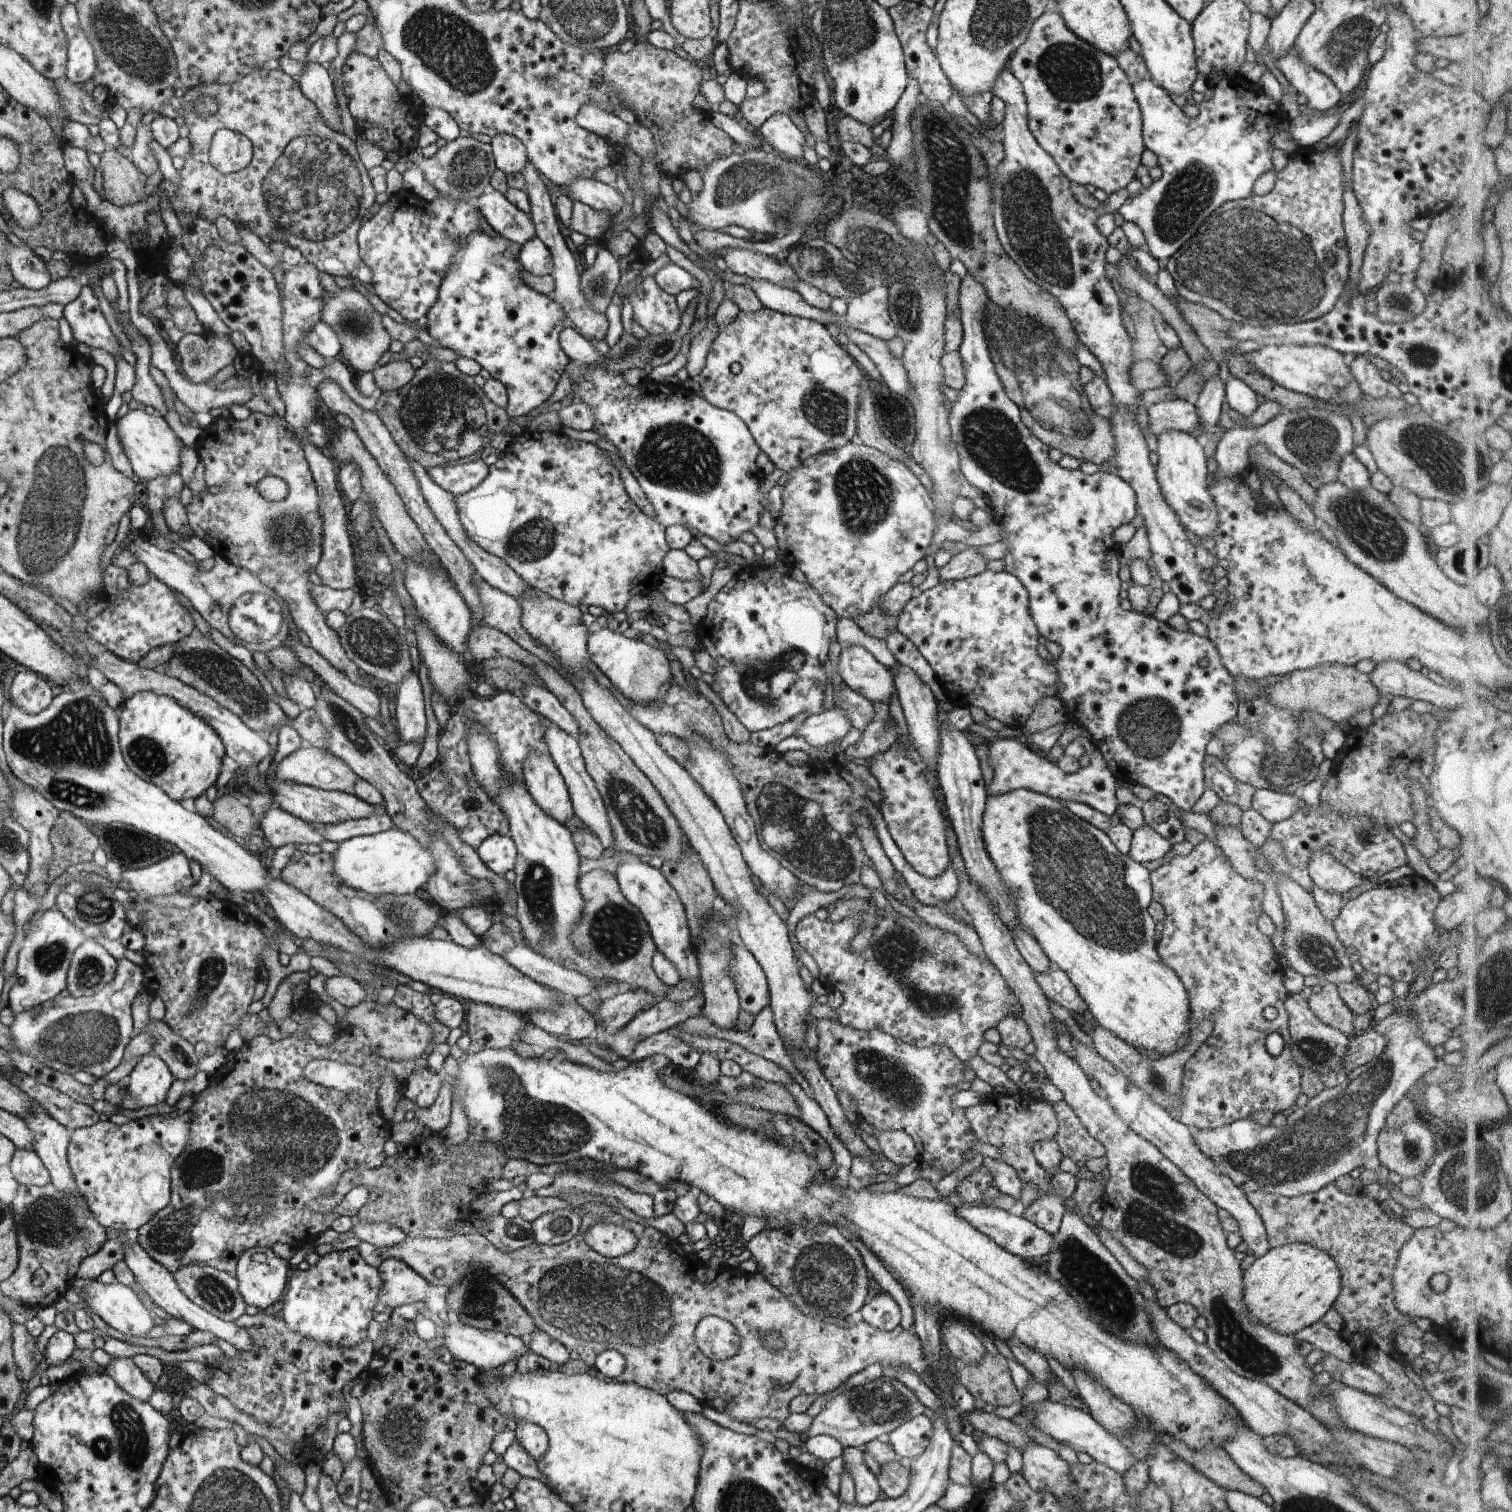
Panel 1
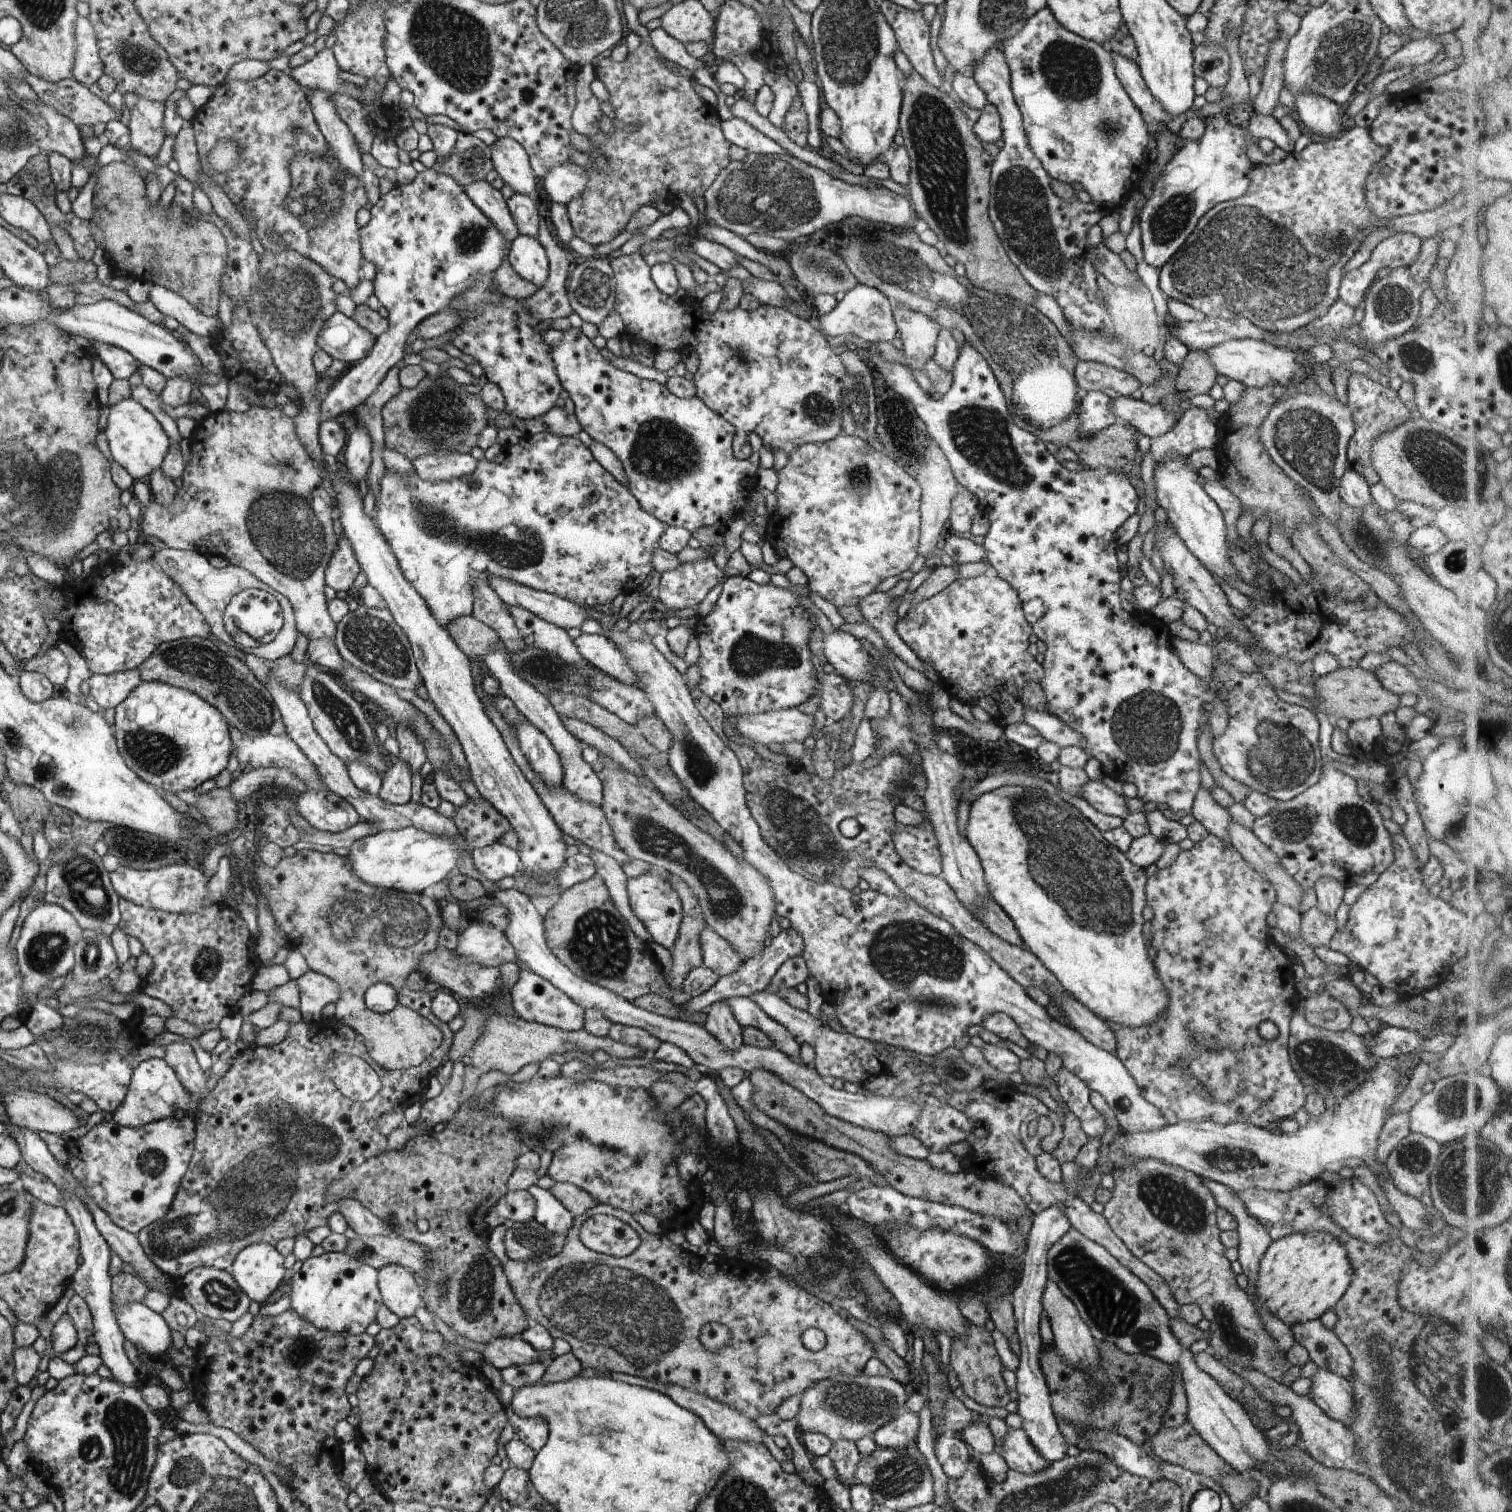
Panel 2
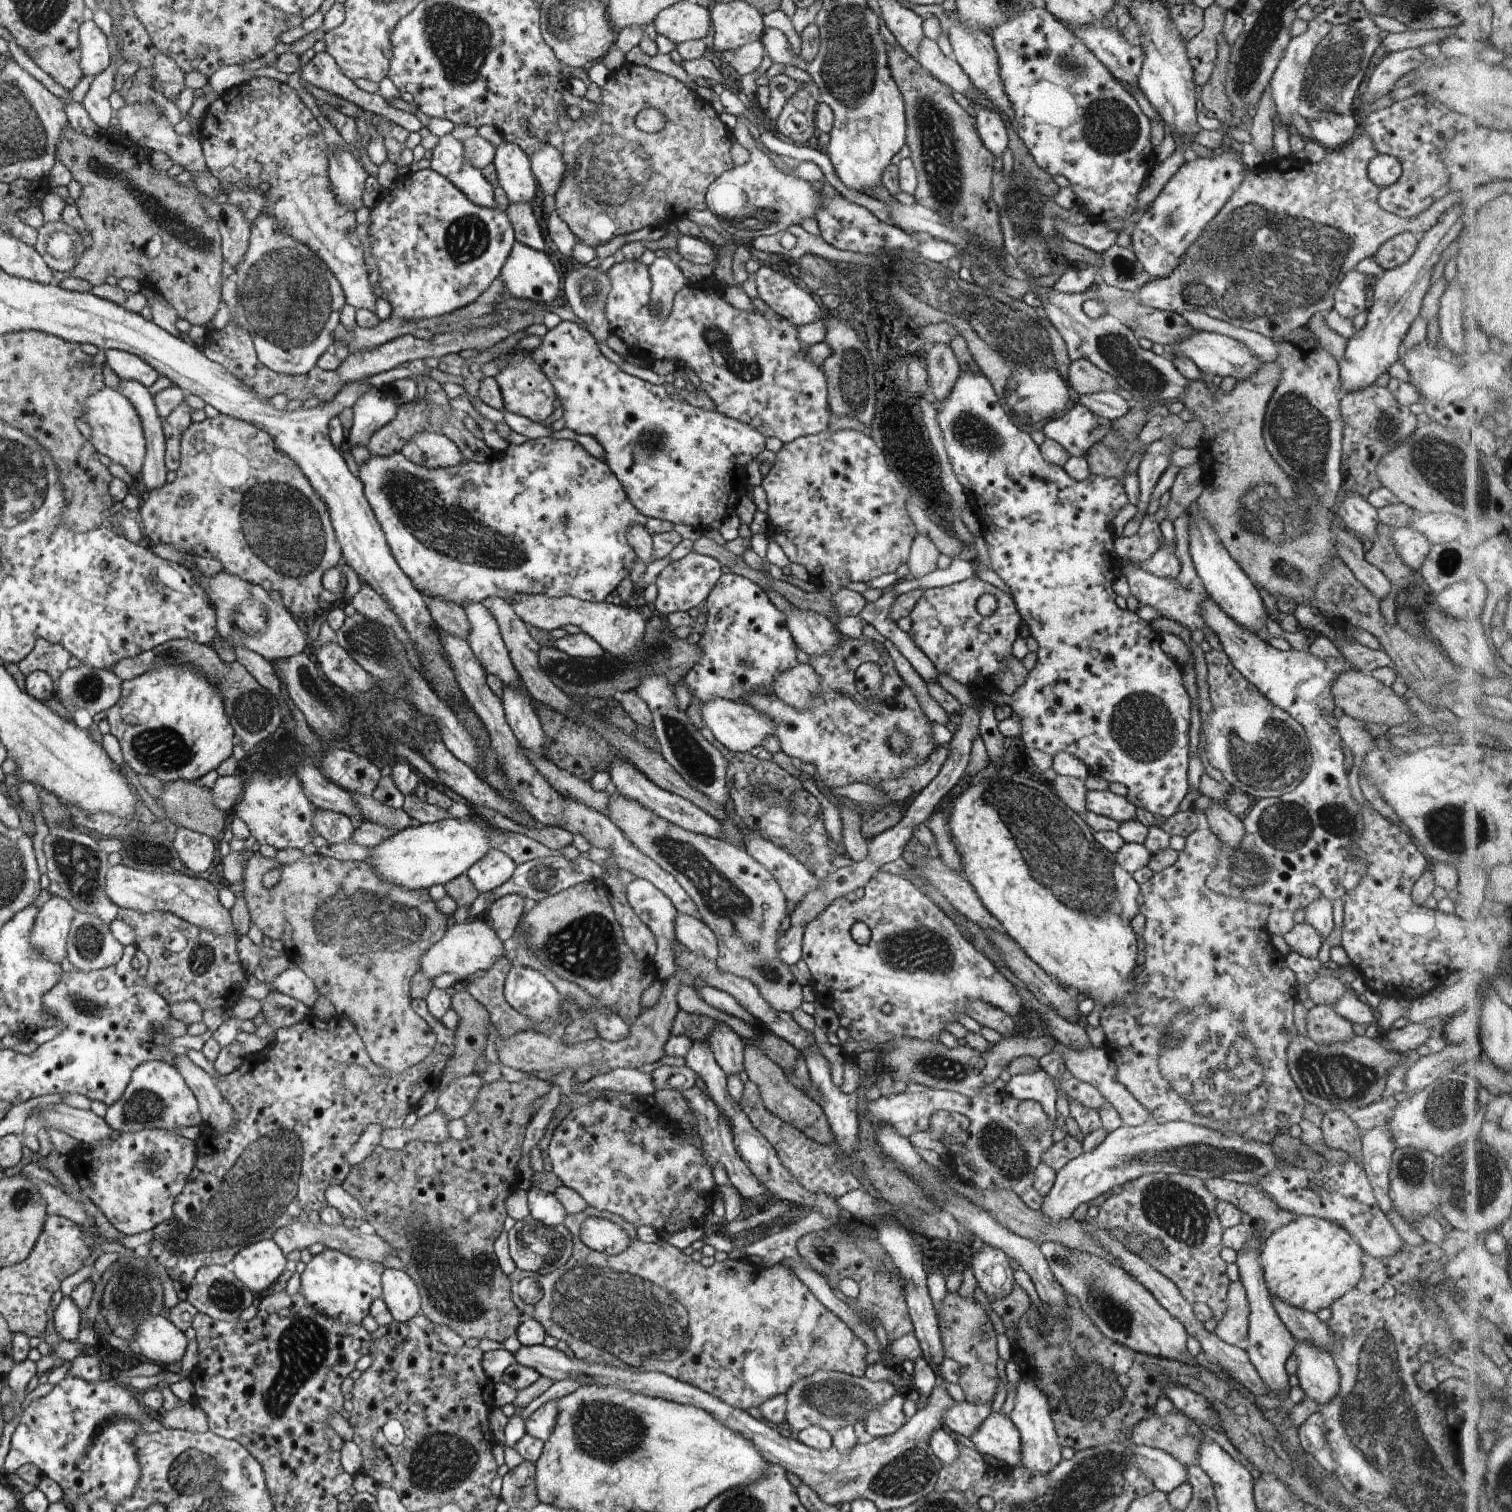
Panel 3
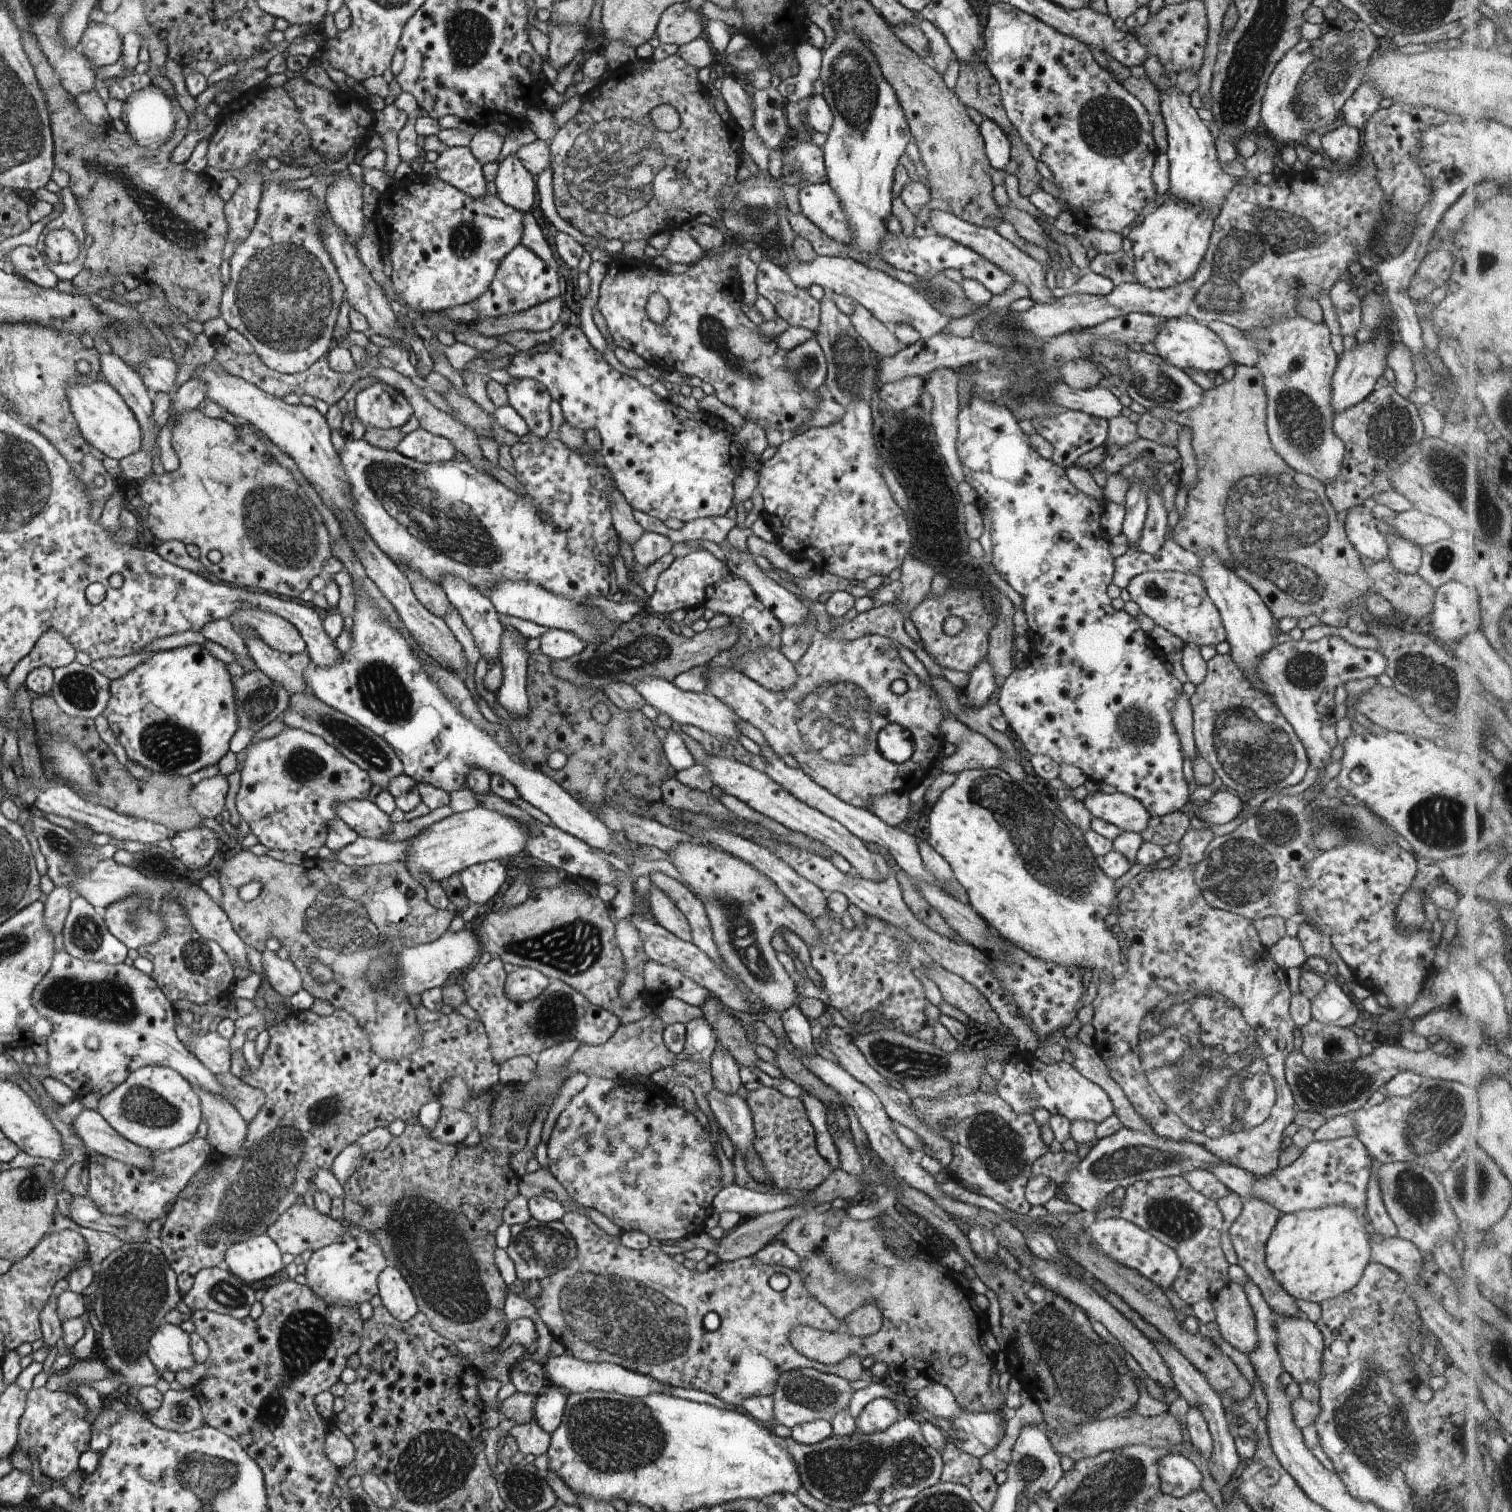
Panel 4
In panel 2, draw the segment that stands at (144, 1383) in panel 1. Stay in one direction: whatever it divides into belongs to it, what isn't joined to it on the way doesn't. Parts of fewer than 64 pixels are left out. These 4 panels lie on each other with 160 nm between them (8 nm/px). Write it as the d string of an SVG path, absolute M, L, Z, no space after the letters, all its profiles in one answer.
M72 1193L62 1194L62 1198L61 1204L72 1218L76 1230L78 1230L80 1235L81 1253L84 1259L83 1265L75 1273L74 1280L71 1282L72 1288L74 1288L76 1295L81 1296L86 1301L91 1310L91 1315L93 1316L93 1334L98 1346L98 1354L102 1357L103 1364L110 1369L116 1381L120 1381L128 1386L136 1386L140 1375L136 1370L135 1364L132 1364L126 1355L126 1351L124 1351L125 1336L120 1330L113 1311L112 1276L109 1271L113 1252L98 1232L95 1220L81 1201L81 1198Z

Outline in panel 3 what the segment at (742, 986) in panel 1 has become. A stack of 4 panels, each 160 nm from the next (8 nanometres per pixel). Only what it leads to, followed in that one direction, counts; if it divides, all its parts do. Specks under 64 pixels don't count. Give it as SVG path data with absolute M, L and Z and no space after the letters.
M678 913L675 918L676 942L709 961L717 961L719 944L714 931L692 915Z

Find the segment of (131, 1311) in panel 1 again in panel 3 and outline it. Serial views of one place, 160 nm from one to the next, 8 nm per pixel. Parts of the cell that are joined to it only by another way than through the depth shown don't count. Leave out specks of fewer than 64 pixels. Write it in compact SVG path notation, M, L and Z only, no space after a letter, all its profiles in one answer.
M160 1314L147 1316L135 1328L133 1340L148 1360L161 1366L180 1362L189 1343L184 1332L180 1332L170 1318Z

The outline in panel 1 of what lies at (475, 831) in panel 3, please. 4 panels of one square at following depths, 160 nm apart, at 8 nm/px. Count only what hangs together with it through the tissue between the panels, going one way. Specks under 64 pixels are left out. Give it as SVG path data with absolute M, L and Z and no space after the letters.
M393 826L371 835L358 835L339 842L331 854L335 875L354 890L371 895L407 895L421 892L435 872L435 858L412 834Z

